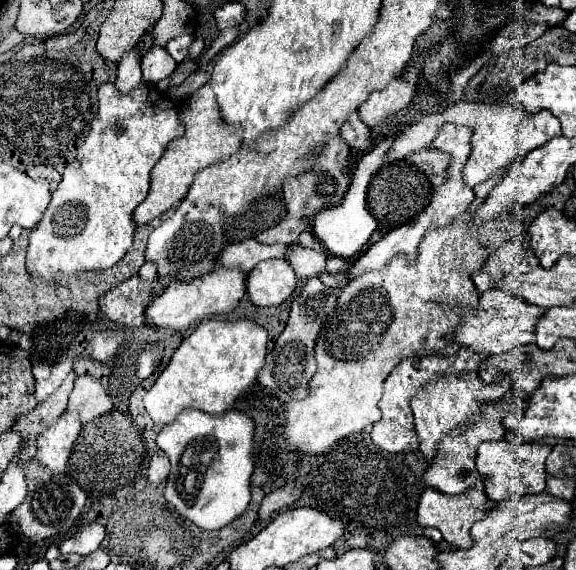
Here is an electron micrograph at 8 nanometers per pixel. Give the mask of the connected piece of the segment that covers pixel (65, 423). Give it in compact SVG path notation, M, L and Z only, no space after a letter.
M66 411L52 427L38 437L36 459L54 473L64 473L72 445L80 433L78 413Z

